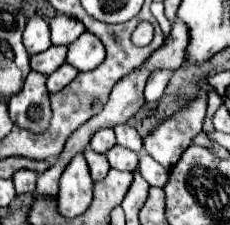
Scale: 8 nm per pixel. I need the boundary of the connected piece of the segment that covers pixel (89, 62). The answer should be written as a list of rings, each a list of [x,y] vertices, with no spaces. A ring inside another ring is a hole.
[[[84,32],[76,42],[68,46],[68,64],[80,72],[94,70],[104,62],[106,50],[104,44],[90,32]]]

